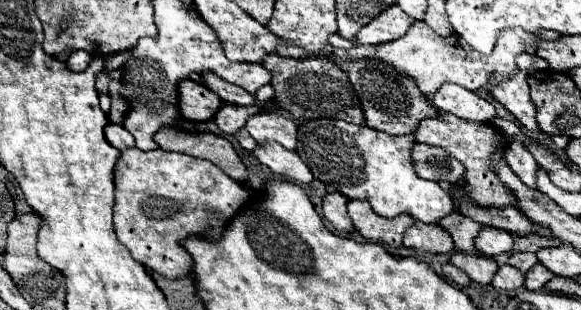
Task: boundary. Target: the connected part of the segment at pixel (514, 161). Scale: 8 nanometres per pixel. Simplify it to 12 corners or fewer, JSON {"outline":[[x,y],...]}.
{"outline":[[520,140],[510,144],[508,166],[534,186],[534,156]]}

